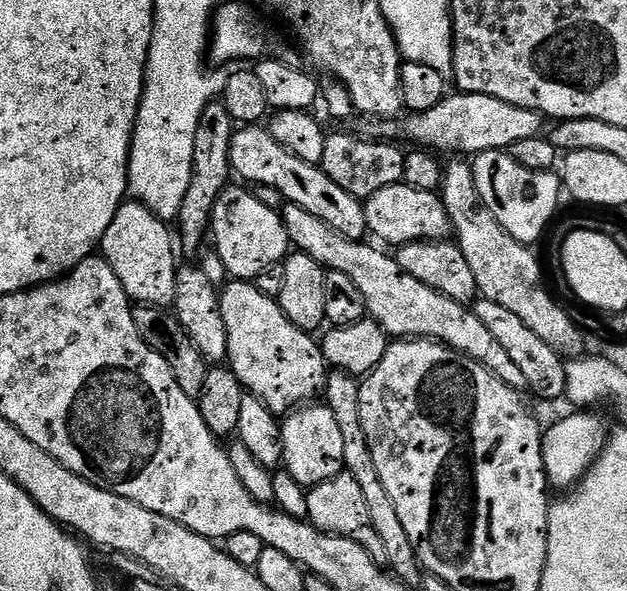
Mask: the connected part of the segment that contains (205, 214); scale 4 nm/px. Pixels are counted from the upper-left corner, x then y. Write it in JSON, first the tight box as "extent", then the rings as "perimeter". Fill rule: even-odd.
{"extent":[177,100,236,254],"perimeter":[[[222,100],[211,102],[209,107],[205,107],[205,111],[201,111],[197,135],[193,139],[193,175],[189,179],[189,191],[185,191],[185,203],[181,203],[177,218],[182,248],[184,245],[191,253],[198,254],[204,248],[203,237],[205,241],[211,227],[213,207],[220,195],[229,188],[230,181],[227,180],[232,180],[229,151],[236,128],[235,121],[229,111],[225,111]]]}

